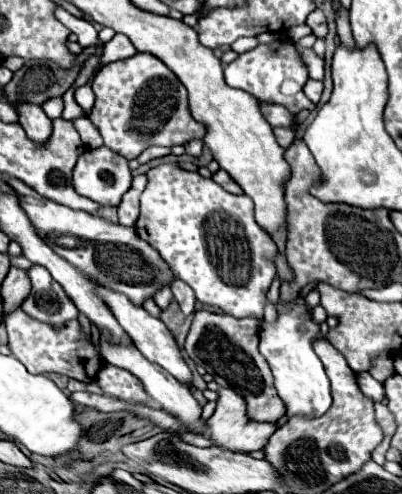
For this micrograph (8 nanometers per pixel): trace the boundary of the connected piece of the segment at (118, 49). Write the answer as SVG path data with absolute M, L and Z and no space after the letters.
M117 33L109 43L103 45L103 55L101 55L101 63L99 63L99 67L101 67L103 63L111 63L111 61L119 61L119 59L127 59L127 57L131 57L131 55L135 55L135 53L137 53L137 51L135 51L135 47L131 45L131 41L129 41L125 35Z

